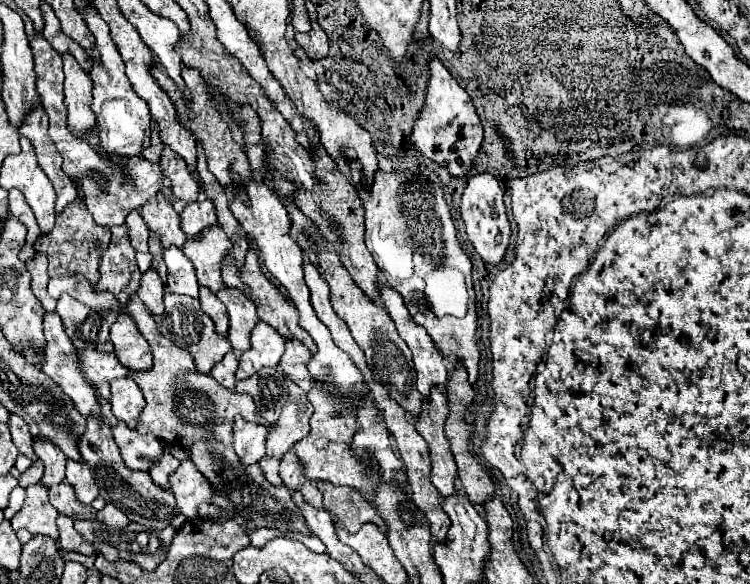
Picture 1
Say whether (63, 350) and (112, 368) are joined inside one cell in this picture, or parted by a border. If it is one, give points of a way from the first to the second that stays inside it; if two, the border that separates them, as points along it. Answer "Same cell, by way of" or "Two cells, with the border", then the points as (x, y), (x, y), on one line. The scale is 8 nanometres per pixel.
Two cells, with the border (76, 350), (76, 354), (79, 360), (79, 369), (81, 370), (82, 376), (85, 376), (85, 381), (87, 381), (87, 383), (96, 391), (98, 398)

